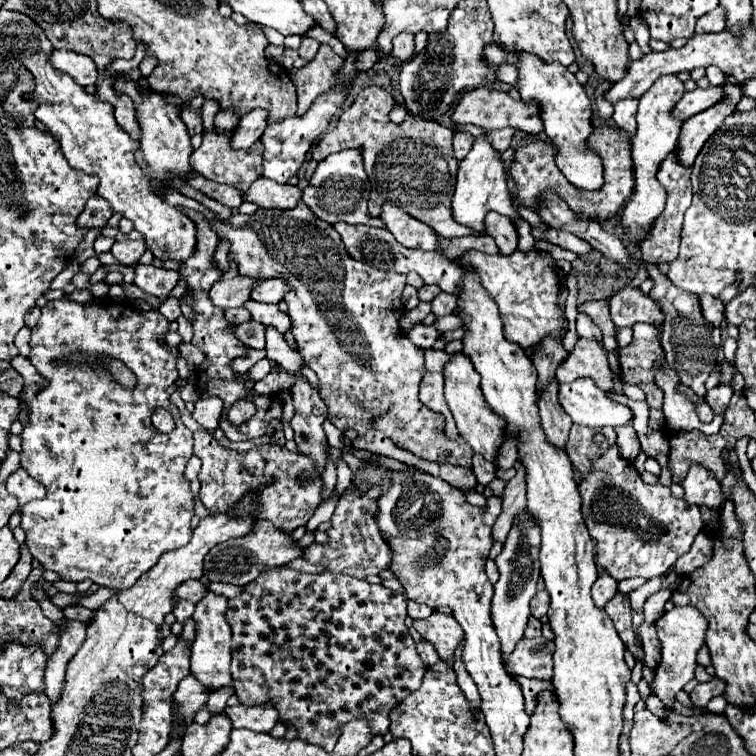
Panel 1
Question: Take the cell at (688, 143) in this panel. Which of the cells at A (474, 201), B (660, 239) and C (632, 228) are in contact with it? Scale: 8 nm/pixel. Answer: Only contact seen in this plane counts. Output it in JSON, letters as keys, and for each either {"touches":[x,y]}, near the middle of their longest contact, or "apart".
{"A":"apart","B":{"touches":[680,160]},"C":{"touches":[679,134]}}

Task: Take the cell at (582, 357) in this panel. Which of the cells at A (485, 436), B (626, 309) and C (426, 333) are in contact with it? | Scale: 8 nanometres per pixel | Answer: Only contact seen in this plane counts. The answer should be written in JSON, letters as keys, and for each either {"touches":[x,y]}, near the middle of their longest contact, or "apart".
{"A":"apart","B":"apart","C":"apart"}

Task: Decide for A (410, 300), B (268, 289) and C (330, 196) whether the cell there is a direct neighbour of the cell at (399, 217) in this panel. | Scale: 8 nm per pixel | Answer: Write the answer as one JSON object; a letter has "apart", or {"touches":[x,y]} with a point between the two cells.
{"A":"apart","B":"apart","C":{"touches":[382,221]}}

